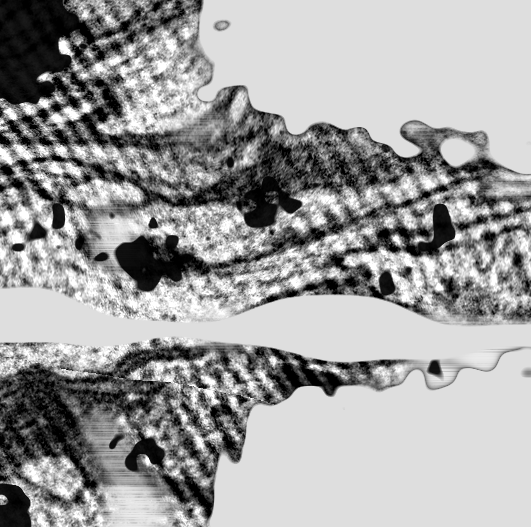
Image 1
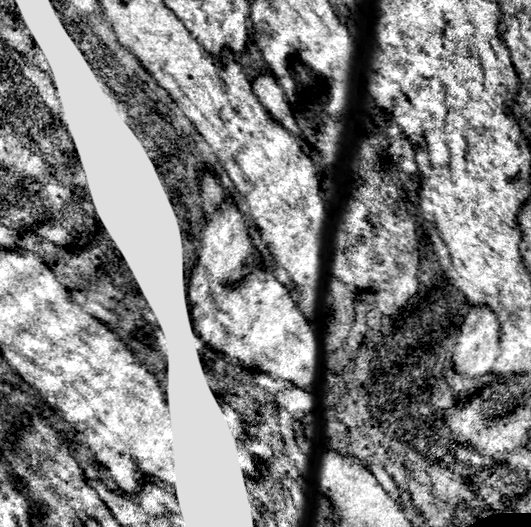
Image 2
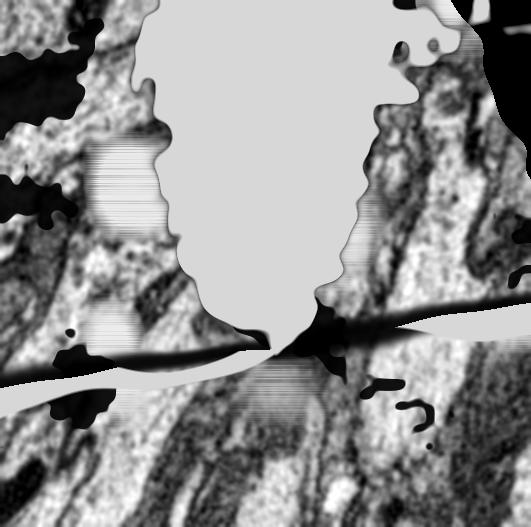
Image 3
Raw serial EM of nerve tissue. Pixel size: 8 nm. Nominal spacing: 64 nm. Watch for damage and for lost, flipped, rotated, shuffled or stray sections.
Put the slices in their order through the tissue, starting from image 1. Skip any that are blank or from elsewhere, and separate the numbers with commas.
1, 2, 3

